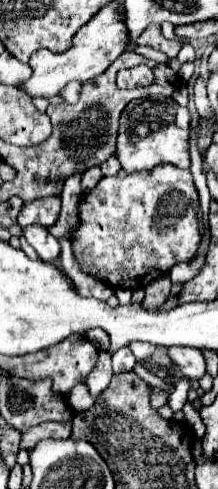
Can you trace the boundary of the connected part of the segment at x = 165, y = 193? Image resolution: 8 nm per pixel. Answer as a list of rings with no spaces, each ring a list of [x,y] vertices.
[[[159,165],[147,175],[127,175],[125,171],[119,171],[117,175],[103,177],[91,191],[81,195],[77,205],[79,223],[71,237],[73,255],[87,275],[103,281],[105,285],[133,291],[143,289],[151,281],[167,275],[173,265],[189,261],[197,255],[201,241],[197,211],[199,197],[189,169]]]

